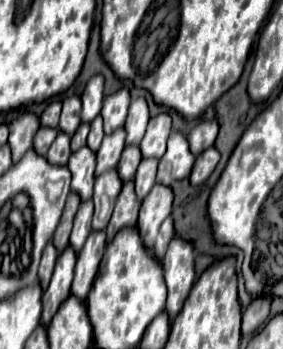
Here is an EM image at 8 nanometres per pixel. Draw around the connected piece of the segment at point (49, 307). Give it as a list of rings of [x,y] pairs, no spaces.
[[[68,246],[68,250],[64,250],[64,254],[58,256],[50,286],[42,296],[42,324],[44,326],[50,324],[50,320],[58,312],[60,304],[70,296],[70,284],[72,284],[72,278],[74,278],[74,266],[76,266],[76,254]]]

